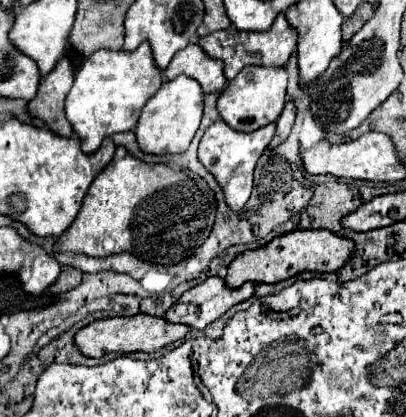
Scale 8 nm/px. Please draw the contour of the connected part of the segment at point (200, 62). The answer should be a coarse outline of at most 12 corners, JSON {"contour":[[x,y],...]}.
{"contour":[[195,42],[173,56],[163,78],[195,78],[205,94],[227,82],[221,60],[209,60]]}

